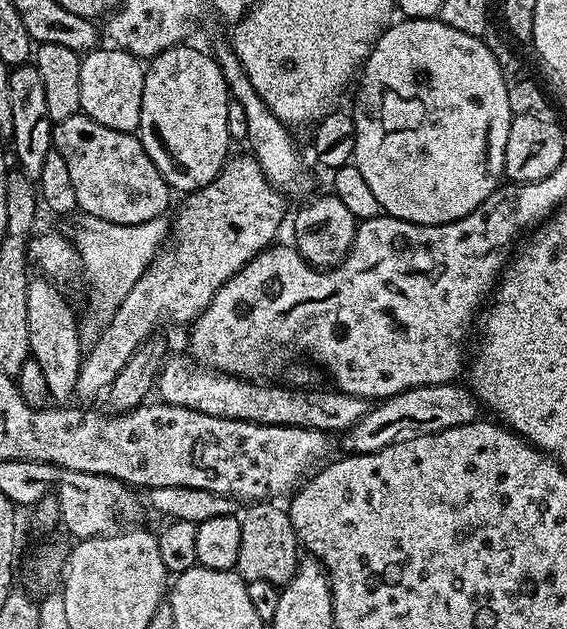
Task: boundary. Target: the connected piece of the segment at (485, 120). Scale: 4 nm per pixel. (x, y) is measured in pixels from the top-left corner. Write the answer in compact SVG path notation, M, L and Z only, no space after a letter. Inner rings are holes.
M415 17L413 19L402 19L397 23L391 24L389 28L383 32L382 36L374 43L373 49L367 55L364 64L360 69L360 77L362 73L362 82L358 85L358 102L352 108L352 116L354 118L354 126L356 127L356 147L354 148L353 165L360 171L360 175L364 175L364 179L368 183L370 190L376 194L376 203L380 203L382 213L391 217L399 217L405 221L412 223L420 223L421 225L443 225L449 221L455 221L461 217L467 217L472 211L476 211L476 207L480 207L484 203L484 199L488 199L488 195L492 195L492 191L498 188L503 180L506 168L504 167L504 147L508 147L508 127L510 126L510 118L512 116L508 107L508 91L504 87L504 75L500 71L500 63L496 63L496 55L492 55L492 51L486 46L482 37L473 37L464 31L456 31L456 27L448 27L441 19L431 19L429 17Z

